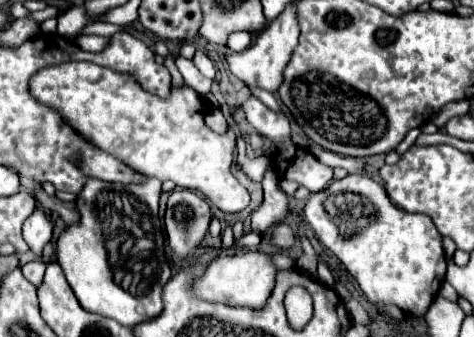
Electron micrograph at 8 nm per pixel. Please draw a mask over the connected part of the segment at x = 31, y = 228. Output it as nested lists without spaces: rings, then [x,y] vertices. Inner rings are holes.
[[[36,207],[34,213],[24,221],[22,233],[24,233],[24,241],[30,245],[30,249],[36,255],[40,255],[44,245],[52,239],[52,221],[48,219],[46,211]]]

